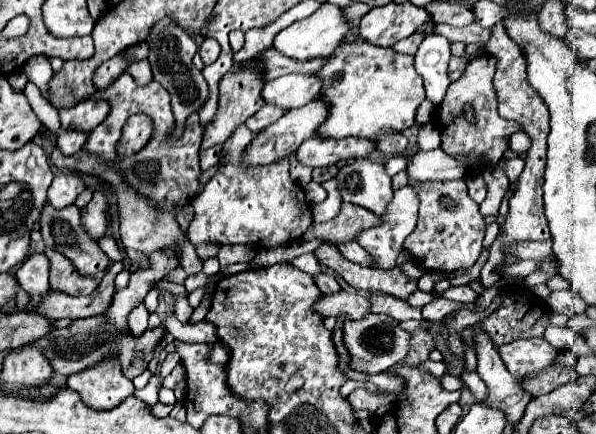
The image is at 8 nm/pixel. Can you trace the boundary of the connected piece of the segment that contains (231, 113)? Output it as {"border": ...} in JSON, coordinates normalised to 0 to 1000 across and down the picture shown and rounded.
{"border":[[[433,122],[423,136],[413,136],[406,145],[393,145],[389,150],[389,164],[383,164],[383,173],[376,173],[376,182],[369,182],[366,260],[362,260],[359,279],[349,288],[349,297],[342,306],[339,339],[352,339],[352,334],[362,334],[362,329],[376,329],[403,283],[409,283],[416,270],[423,270],[443,242],[440,205],[446,196],[446,177],[440,168],[436,127],[440,122]]]}

